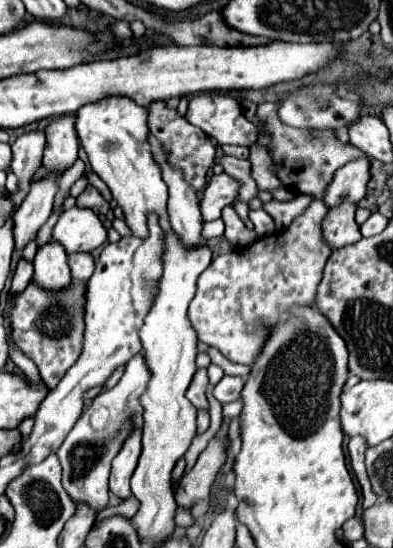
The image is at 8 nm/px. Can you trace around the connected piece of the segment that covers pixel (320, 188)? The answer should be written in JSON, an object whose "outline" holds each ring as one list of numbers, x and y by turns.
{"outline":[[261,103,257,107,257,119,261,121,263,133,271,137,271,143,267,147,271,149,269,151,271,159,277,165,279,181,283,181,283,185,291,191,299,191,299,193,313,195,315,199,323,199,325,189,329,187,329,181,333,181,335,171,343,167,347,161,361,157,363,153,349,143,341,143,331,129,313,131,313,129,293,129,285,125,277,117,277,109,279,103]]}

